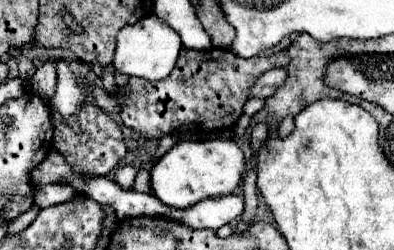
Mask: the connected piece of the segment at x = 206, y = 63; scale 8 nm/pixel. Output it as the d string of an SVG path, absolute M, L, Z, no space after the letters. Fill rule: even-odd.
M212 47L208 51L182 49L172 73L162 81L142 81L130 77L132 93L116 93L122 101L122 121L142 137L162 137L186 131L222 131L232 129L242 115L242 107L248 101L248 89L268 69L286 67L288 57L274 53L270 57L240 59L228 49Z

